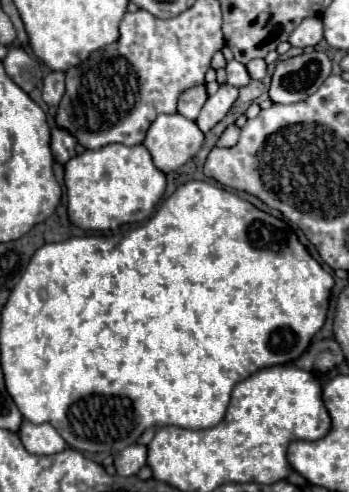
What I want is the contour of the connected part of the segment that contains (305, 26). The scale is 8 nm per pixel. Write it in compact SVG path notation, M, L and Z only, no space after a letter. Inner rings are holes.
M308 17L304 19L288 37L288 43L292 47L314 47L322 41L322 21L320 17Z

